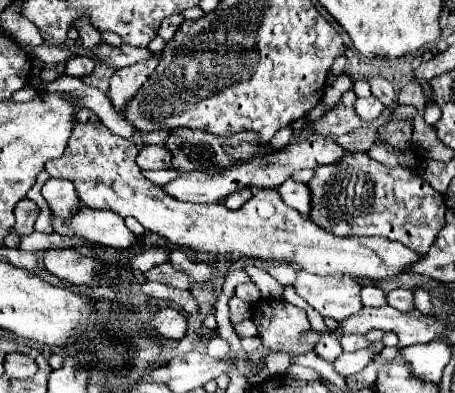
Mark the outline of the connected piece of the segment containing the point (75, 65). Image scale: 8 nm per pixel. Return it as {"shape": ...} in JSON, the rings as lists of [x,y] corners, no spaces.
{"shape":[[[73,54],[73,56],[65,62],[65,74],[77,76],[77,78],[91,74],[93,68],[95,68],[95,62],[93,62],[91,58],[87,58],[87,56],[81,56],[81,54]]]}

